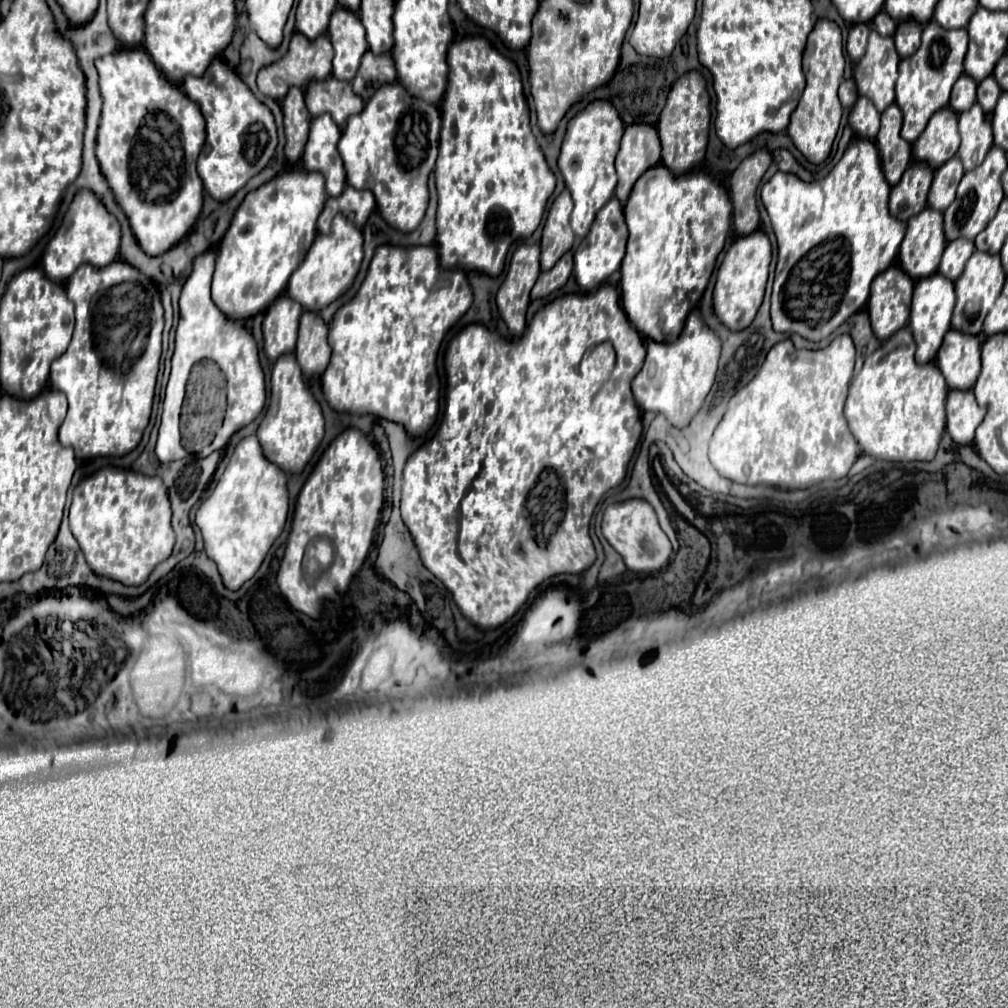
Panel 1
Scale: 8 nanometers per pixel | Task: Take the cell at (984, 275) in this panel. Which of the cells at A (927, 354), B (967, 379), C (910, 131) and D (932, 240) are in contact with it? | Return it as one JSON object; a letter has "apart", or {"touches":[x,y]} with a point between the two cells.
{"A":{"touches":[954,306]},"B":{"touches":[964,333]},"C":"apart","D":"apart"}

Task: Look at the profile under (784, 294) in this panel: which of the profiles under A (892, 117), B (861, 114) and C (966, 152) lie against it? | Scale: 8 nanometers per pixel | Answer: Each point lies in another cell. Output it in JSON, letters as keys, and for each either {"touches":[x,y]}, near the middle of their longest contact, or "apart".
{"A":{"touches":[880,164]},"B":{"touches":[865,138]},"C":"apart"}

